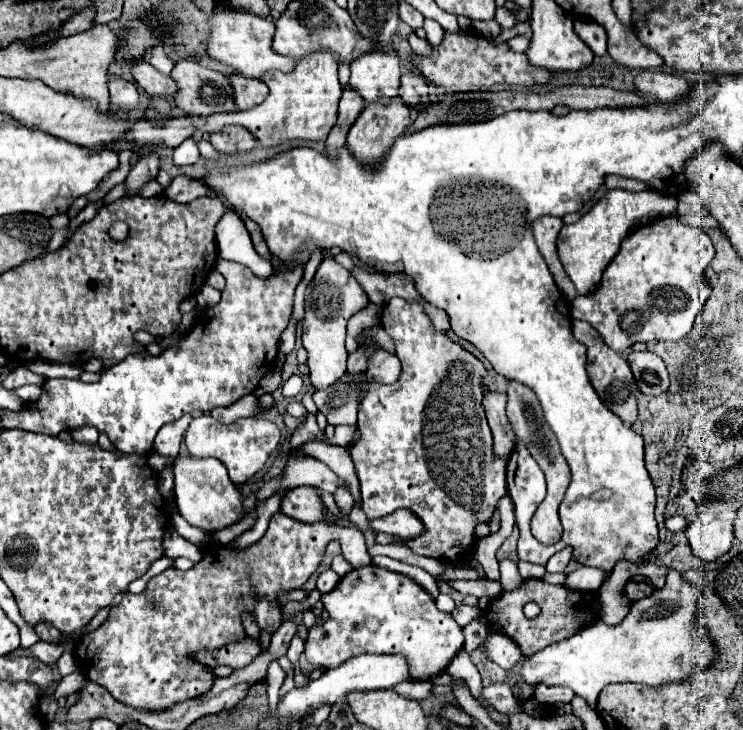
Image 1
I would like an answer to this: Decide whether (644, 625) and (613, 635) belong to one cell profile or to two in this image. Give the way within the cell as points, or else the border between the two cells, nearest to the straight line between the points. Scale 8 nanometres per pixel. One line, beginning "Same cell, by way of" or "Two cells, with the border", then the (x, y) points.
Same cell, by way of (625, 640)

